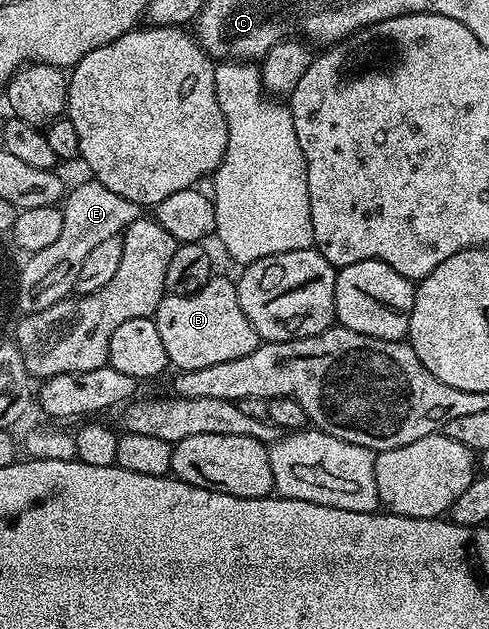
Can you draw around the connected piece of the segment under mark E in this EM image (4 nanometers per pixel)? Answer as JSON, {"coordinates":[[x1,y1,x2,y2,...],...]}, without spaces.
{"coordinates":[[94,178,87,180,74,189,72,187,62,201,63,229,59,239,42,252,30,255,20,267,18,298,22,313,37,313,68,297,76,287,88,253,103,241,118,237,135,220,144,217,143,206,111,192]]}

